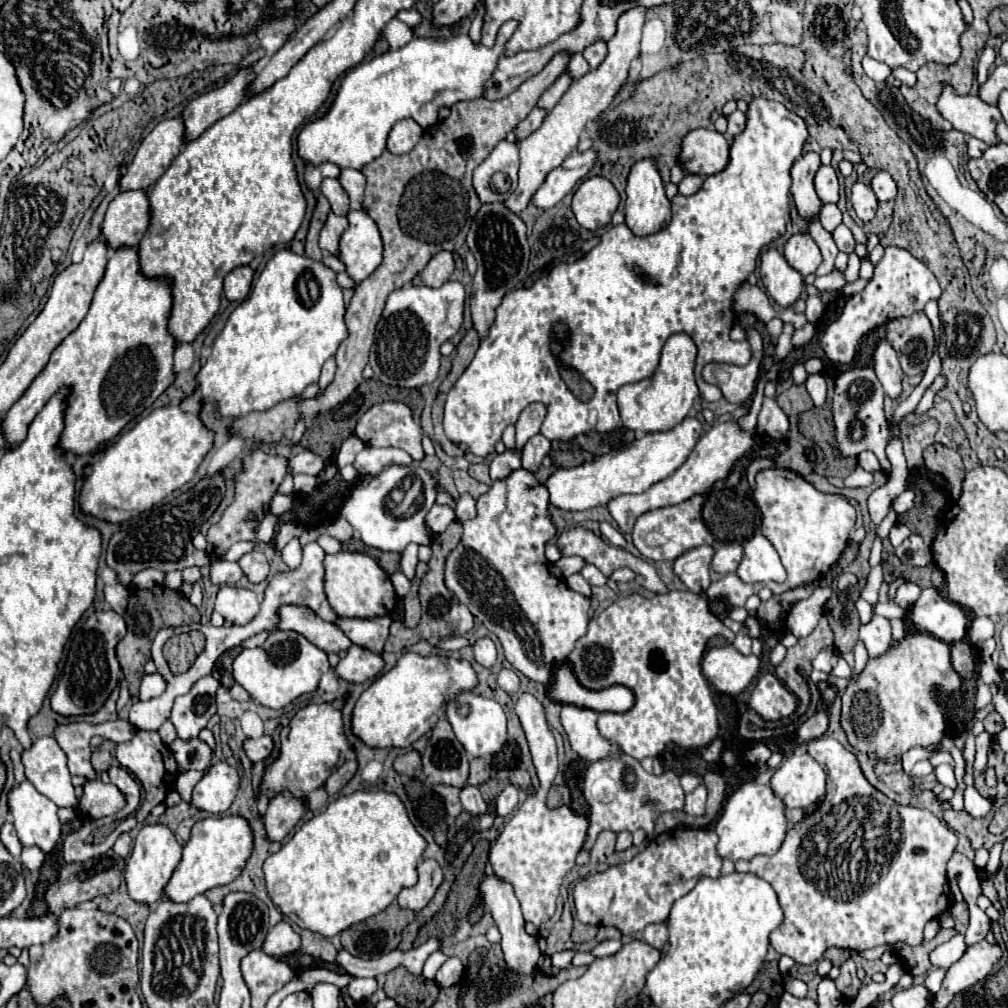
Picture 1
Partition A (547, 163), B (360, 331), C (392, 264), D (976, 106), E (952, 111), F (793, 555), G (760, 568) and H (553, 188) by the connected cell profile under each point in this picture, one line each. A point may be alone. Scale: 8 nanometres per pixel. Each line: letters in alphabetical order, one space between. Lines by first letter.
A
B C
D E
F
G
H

